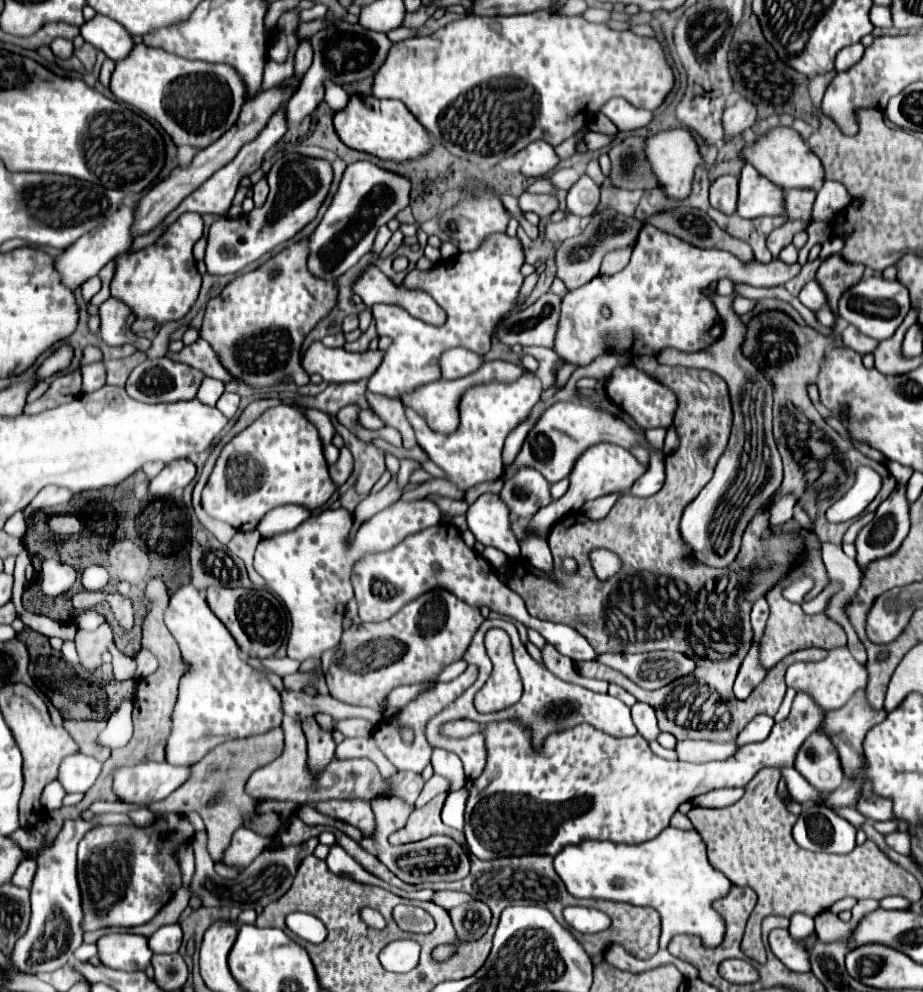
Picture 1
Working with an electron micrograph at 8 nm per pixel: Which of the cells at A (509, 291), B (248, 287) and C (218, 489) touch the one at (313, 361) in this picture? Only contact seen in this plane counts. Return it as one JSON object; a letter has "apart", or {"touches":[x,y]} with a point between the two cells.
{"A":{"touches":[377,366]},"B":{"touches":[303,366]},"C":"apart"}

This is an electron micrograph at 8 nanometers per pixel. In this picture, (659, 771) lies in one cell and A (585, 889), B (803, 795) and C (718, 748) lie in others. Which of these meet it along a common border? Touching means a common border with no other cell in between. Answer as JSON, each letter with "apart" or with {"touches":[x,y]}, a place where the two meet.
{"A":{"touches":[612,842]},"B":{"touches":[785,766]},"C":{"touches":[711,760]}}

